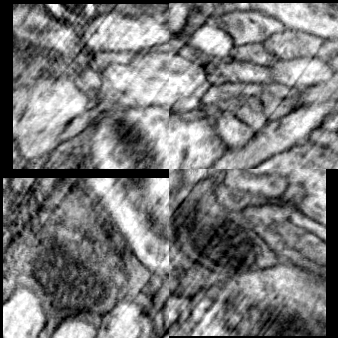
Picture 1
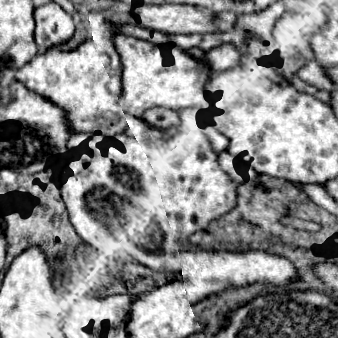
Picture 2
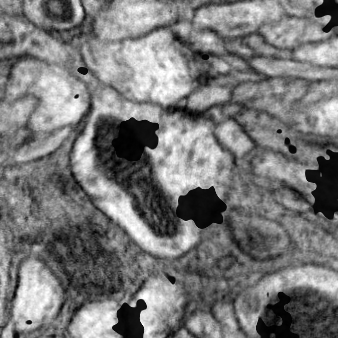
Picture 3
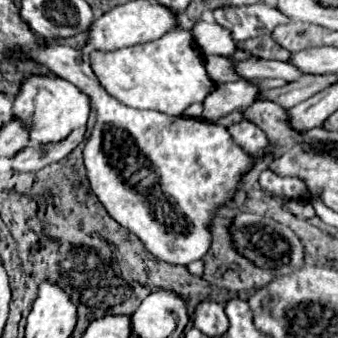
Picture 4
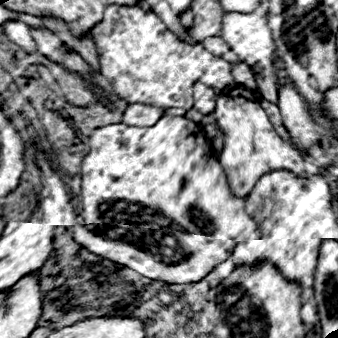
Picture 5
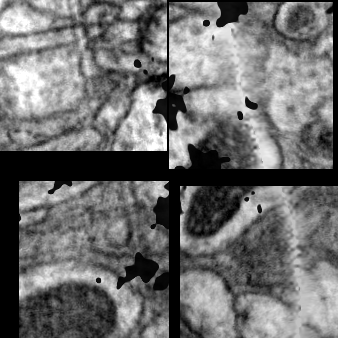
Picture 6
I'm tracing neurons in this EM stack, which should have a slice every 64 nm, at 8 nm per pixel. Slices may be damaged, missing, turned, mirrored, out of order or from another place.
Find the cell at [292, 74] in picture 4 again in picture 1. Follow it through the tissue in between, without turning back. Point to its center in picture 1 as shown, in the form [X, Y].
[236, 72]

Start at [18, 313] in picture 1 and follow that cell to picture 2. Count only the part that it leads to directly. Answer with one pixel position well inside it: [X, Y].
[26, 302]

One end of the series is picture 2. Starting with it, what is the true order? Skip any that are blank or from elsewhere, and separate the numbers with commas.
2, 5, 6, 3, 4, 1

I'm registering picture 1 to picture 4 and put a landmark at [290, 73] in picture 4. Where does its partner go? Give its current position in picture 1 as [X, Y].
[283, 80]

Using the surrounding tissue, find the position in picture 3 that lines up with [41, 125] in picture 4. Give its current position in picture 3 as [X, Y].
[29, 122]

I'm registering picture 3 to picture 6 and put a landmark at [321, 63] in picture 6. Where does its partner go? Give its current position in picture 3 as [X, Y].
[38, 51]

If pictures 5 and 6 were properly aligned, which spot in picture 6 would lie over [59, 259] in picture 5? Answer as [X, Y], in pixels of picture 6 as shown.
[226, 264]

